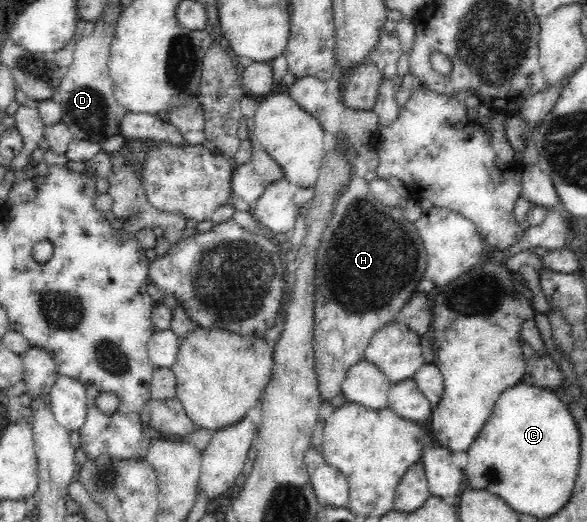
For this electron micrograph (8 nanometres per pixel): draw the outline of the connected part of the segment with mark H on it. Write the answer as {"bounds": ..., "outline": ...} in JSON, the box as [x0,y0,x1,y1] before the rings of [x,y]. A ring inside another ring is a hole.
{"bounds":[313,133,427,402],"outline":[[[336,133],[336,150],[343,153],[350,163],[350,179],[344,189],[334,199],[334,211],[326,229],[320,237],[320,245],[316,249],[316,265],[314,265],[314,335],[313,350],[315,373],[318,379],[318,392],[323,402],[331,401],[341,393],[344,379],[352,365],[365,359],[365,350],[374,333],[393,321],[400,313],[404,303],[416,291],[416,285],[424,277],[427,253],[424,242],[414,225],[404,216],[404,208],[390,207],[381,204],[370,191],[369,182],[355,172],[355,145],[341,133]]]}

